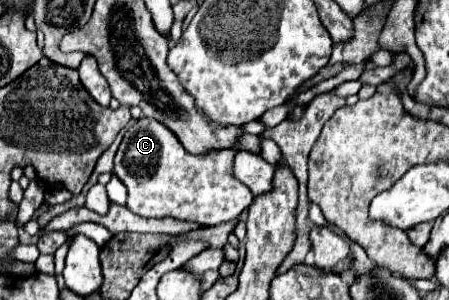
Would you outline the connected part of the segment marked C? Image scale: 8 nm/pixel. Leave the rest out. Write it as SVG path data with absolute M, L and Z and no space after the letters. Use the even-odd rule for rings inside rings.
M141 117L127 127L115 155L113 173L127 187L127 209L141 217L173 217L199 225L235 219L253 201L249 189L233 177L233 149L189 155L179 139L159 121Z

